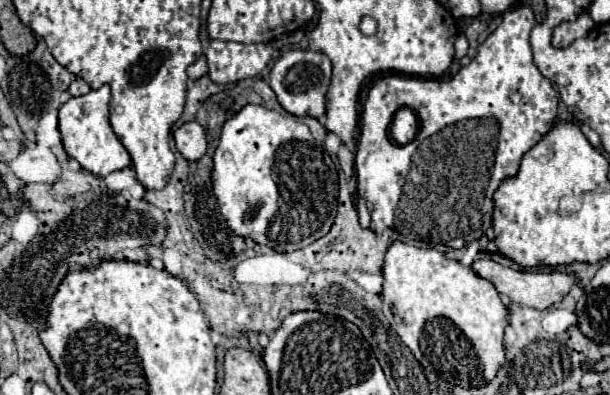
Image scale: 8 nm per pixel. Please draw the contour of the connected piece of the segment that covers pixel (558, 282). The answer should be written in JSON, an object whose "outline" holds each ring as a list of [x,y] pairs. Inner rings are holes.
{"outline":[[[489,258],[483,260],[475,260],[469,266],[477,276],[489,280],[499,294],[505,294],[511,302],[517,302],[521,306],[529,306],[529,308],[537,308],[537,310],[545,310],[557,302],[561,302],[567,292],[571,290],[571,286],[575,284],[575,276],[573,274],[563,274],[563,272],[525,272],[525,270],[513,270],[507,266],[501,266]]]}

